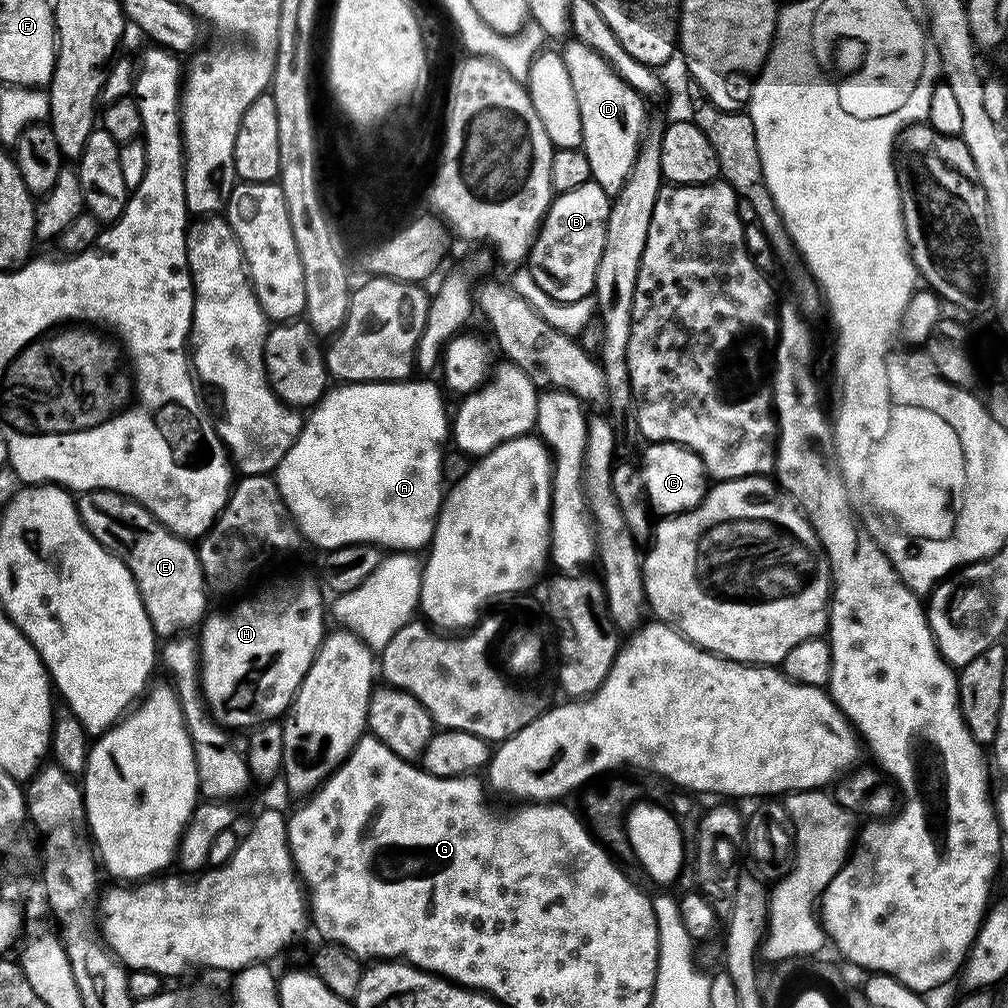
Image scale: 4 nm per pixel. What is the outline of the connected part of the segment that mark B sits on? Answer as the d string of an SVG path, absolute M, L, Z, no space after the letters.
M593 179L575 190L553 195L552 205L532 240L526 267L543 292L558 302L578 302L593 295L598 274L598 258L606 244L606 222L613 197Z

